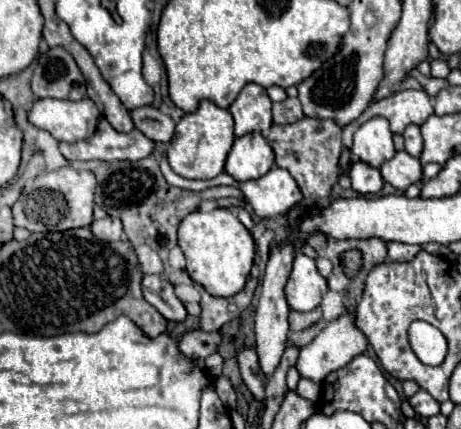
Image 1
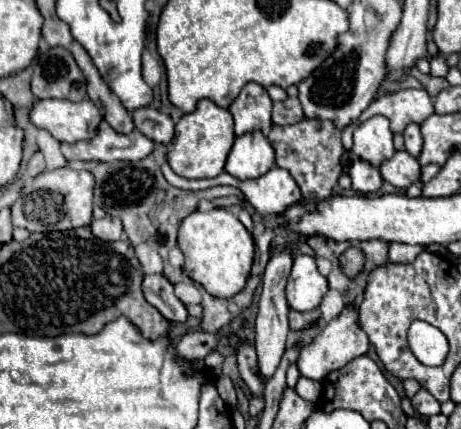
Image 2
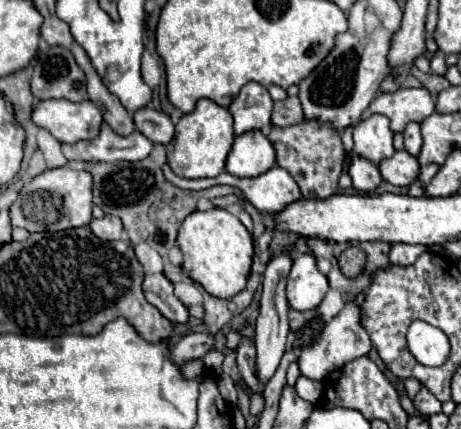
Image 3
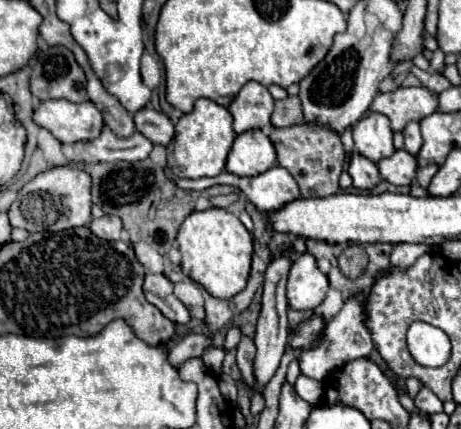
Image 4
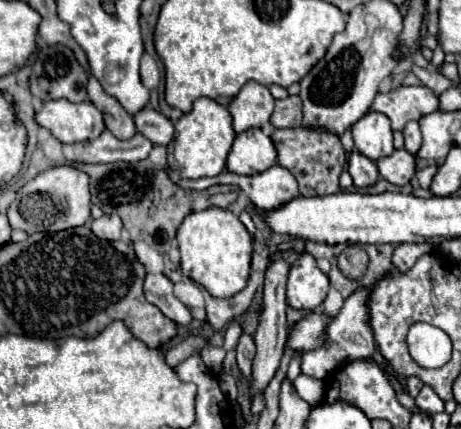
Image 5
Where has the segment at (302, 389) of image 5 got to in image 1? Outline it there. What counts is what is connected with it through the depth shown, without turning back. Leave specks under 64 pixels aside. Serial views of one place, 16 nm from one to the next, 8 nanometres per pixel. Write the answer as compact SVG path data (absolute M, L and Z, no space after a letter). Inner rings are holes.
M302 378L298 382L298 394L304 396L304 398L308 398L308 400L312 400L312 402L316 402L316 400L320 400L320 384Z

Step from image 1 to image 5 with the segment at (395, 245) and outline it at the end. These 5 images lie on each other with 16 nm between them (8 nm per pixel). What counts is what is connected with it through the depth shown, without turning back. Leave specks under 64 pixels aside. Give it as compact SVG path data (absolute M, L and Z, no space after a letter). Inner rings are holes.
M398 244L392 254L392 264L400 268L400 272L406 272L422 254L428 254L430 250L434 250L430 244Z

